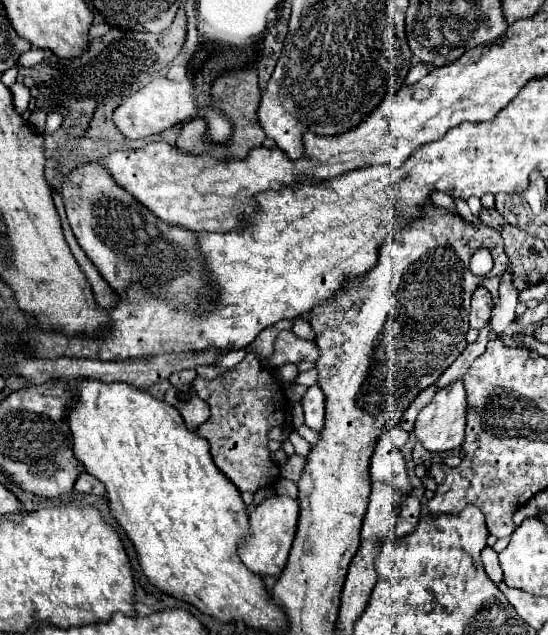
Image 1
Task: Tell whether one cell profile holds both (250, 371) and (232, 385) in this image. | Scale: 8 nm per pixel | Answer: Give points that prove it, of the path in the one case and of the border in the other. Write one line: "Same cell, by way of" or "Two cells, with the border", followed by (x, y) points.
Same cell, by way of (240, 379)

